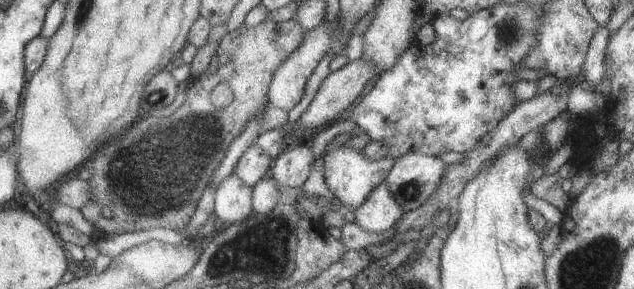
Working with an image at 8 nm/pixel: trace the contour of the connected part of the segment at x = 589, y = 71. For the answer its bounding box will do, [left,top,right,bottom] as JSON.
[582,25,610,84]

